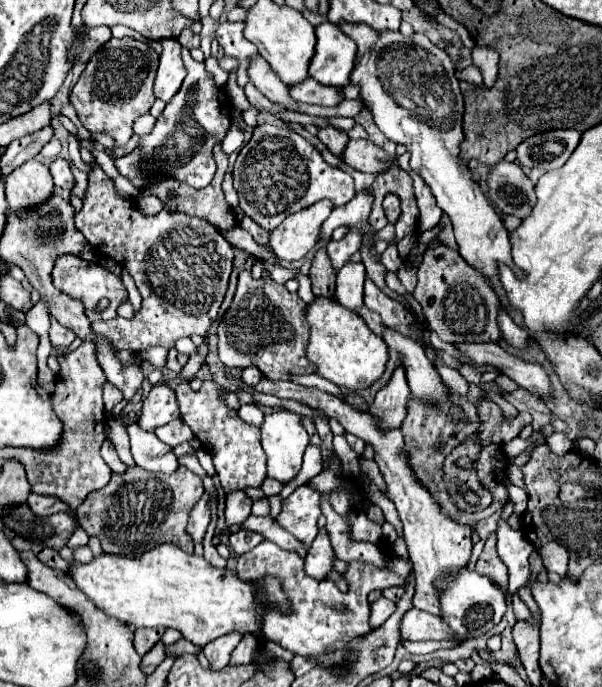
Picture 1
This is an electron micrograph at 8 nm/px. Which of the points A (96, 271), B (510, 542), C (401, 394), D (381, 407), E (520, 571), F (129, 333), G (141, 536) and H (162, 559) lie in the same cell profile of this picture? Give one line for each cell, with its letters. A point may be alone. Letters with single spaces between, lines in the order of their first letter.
A
B E
C D
F
G
H

